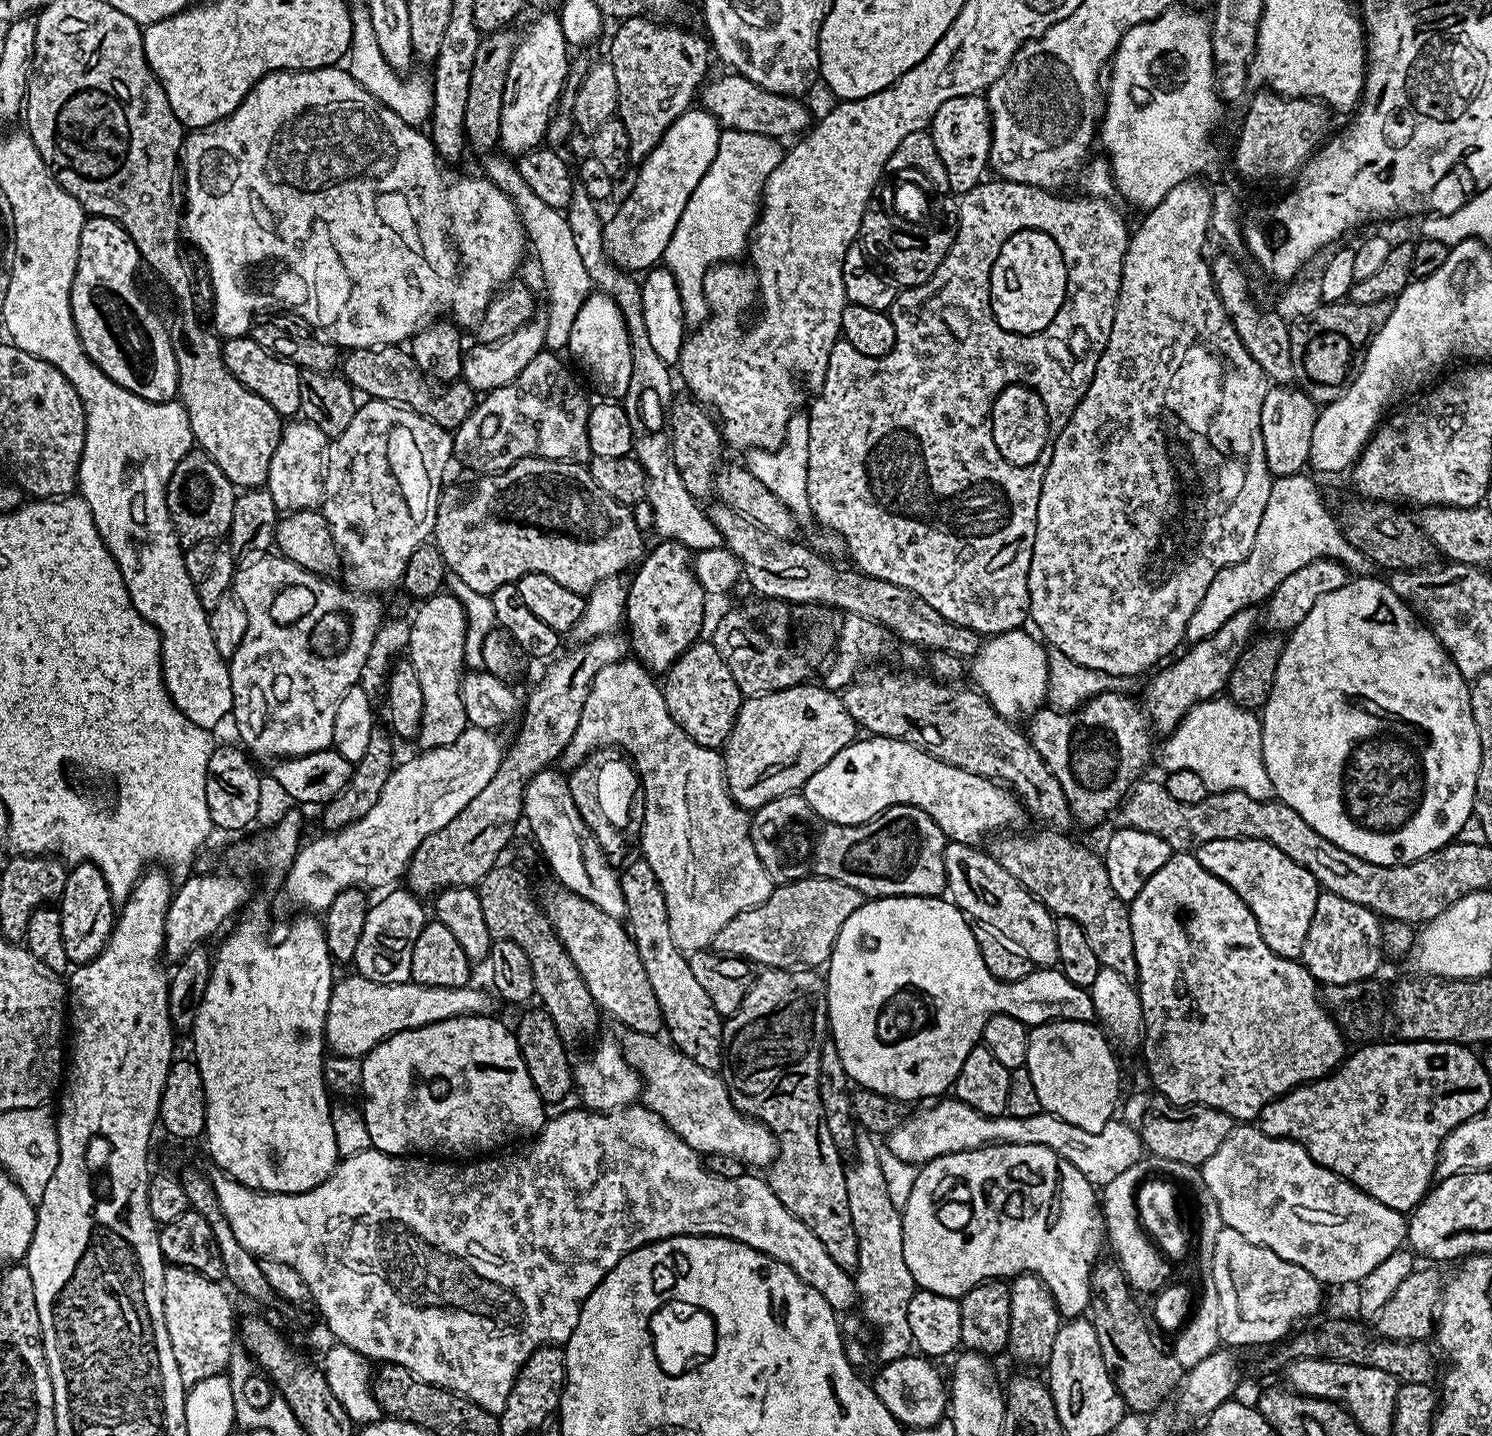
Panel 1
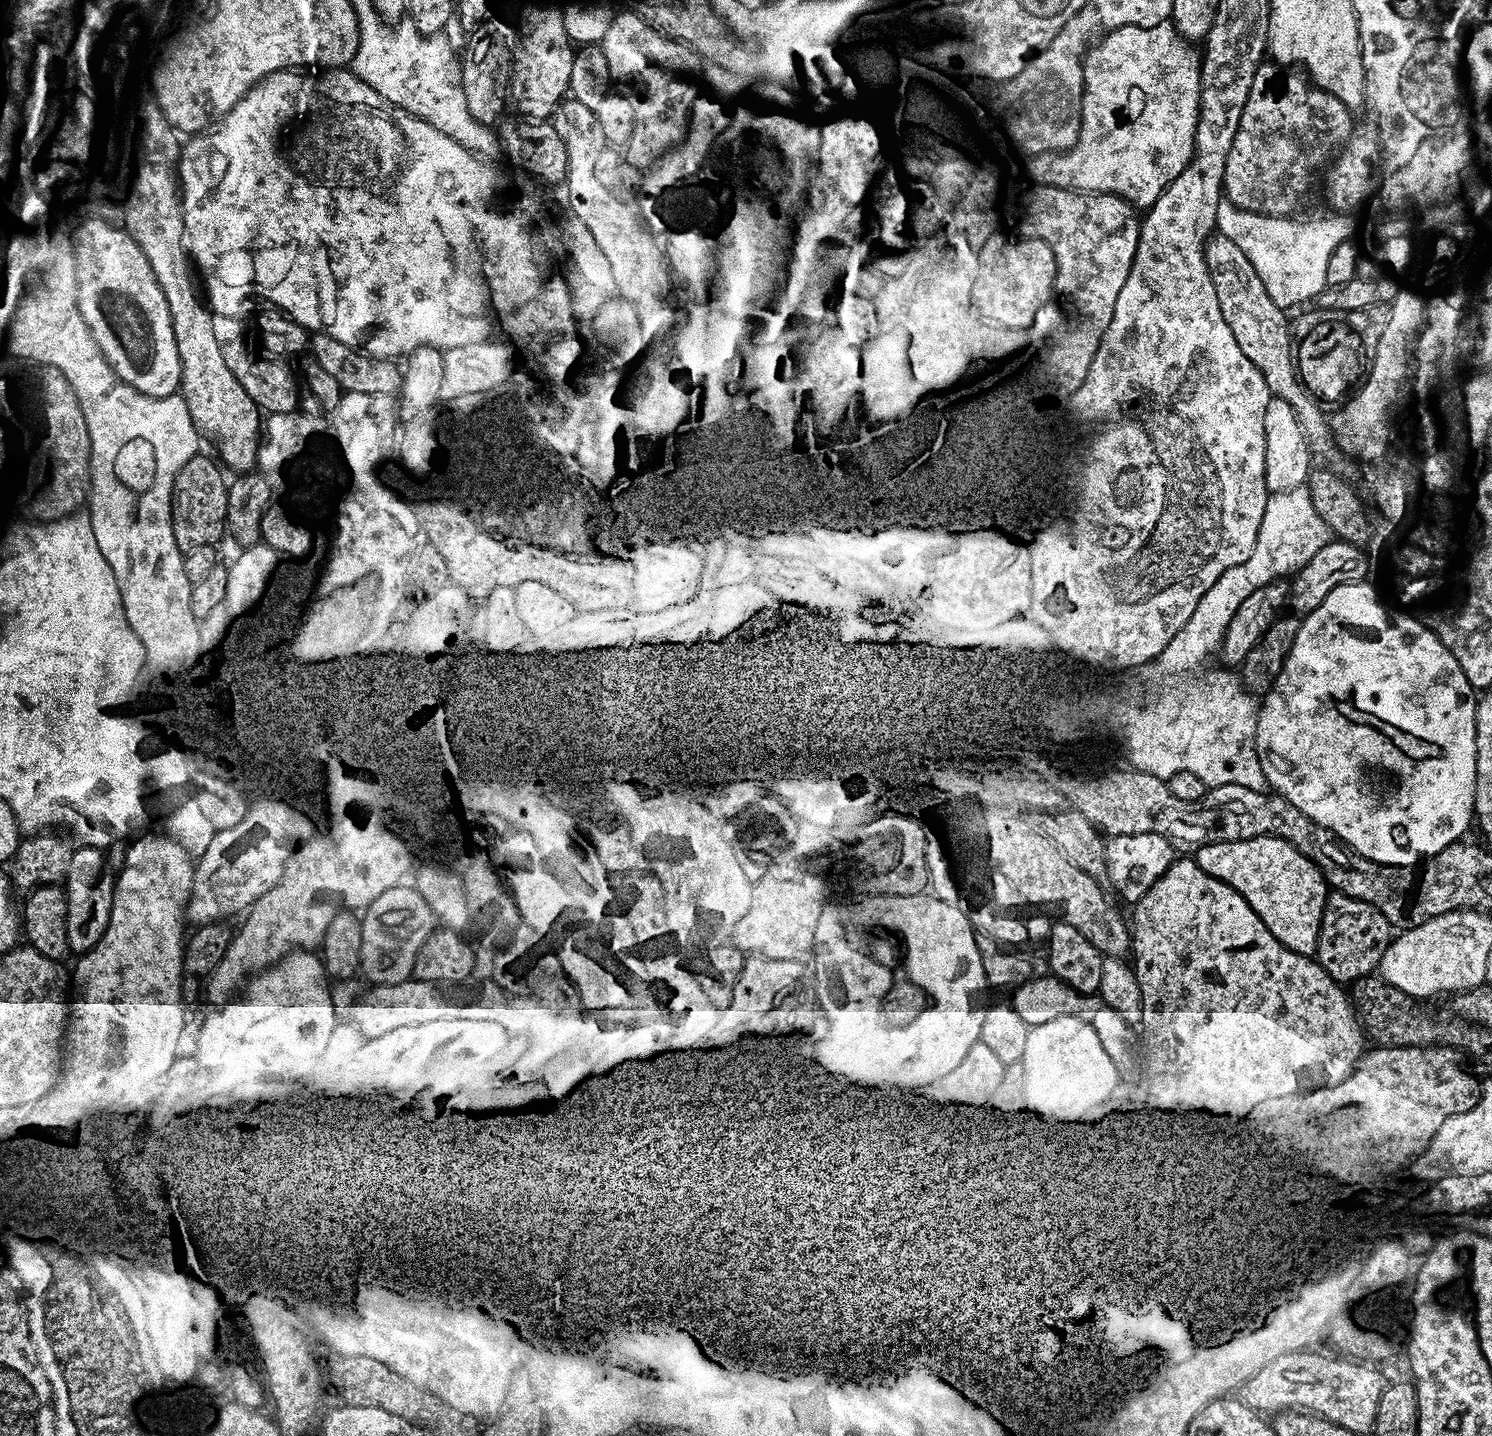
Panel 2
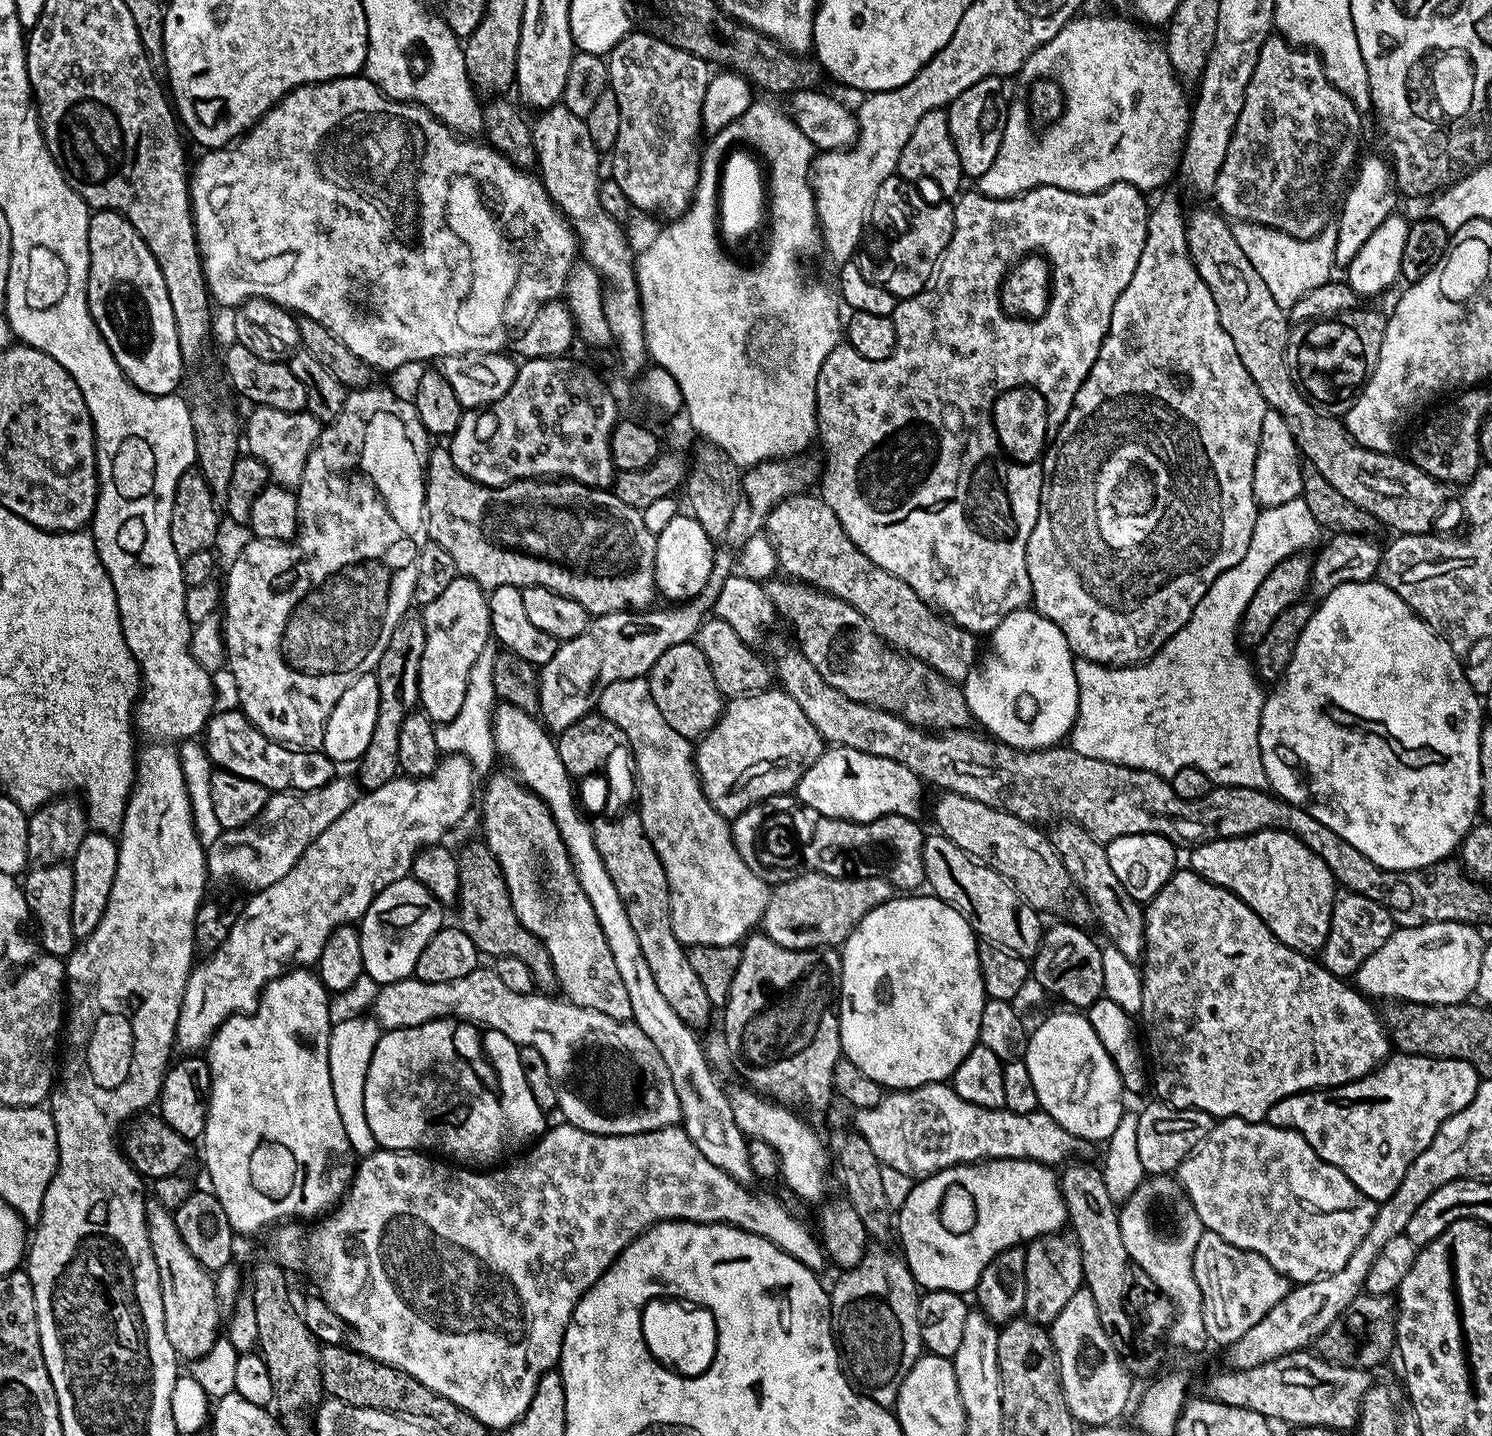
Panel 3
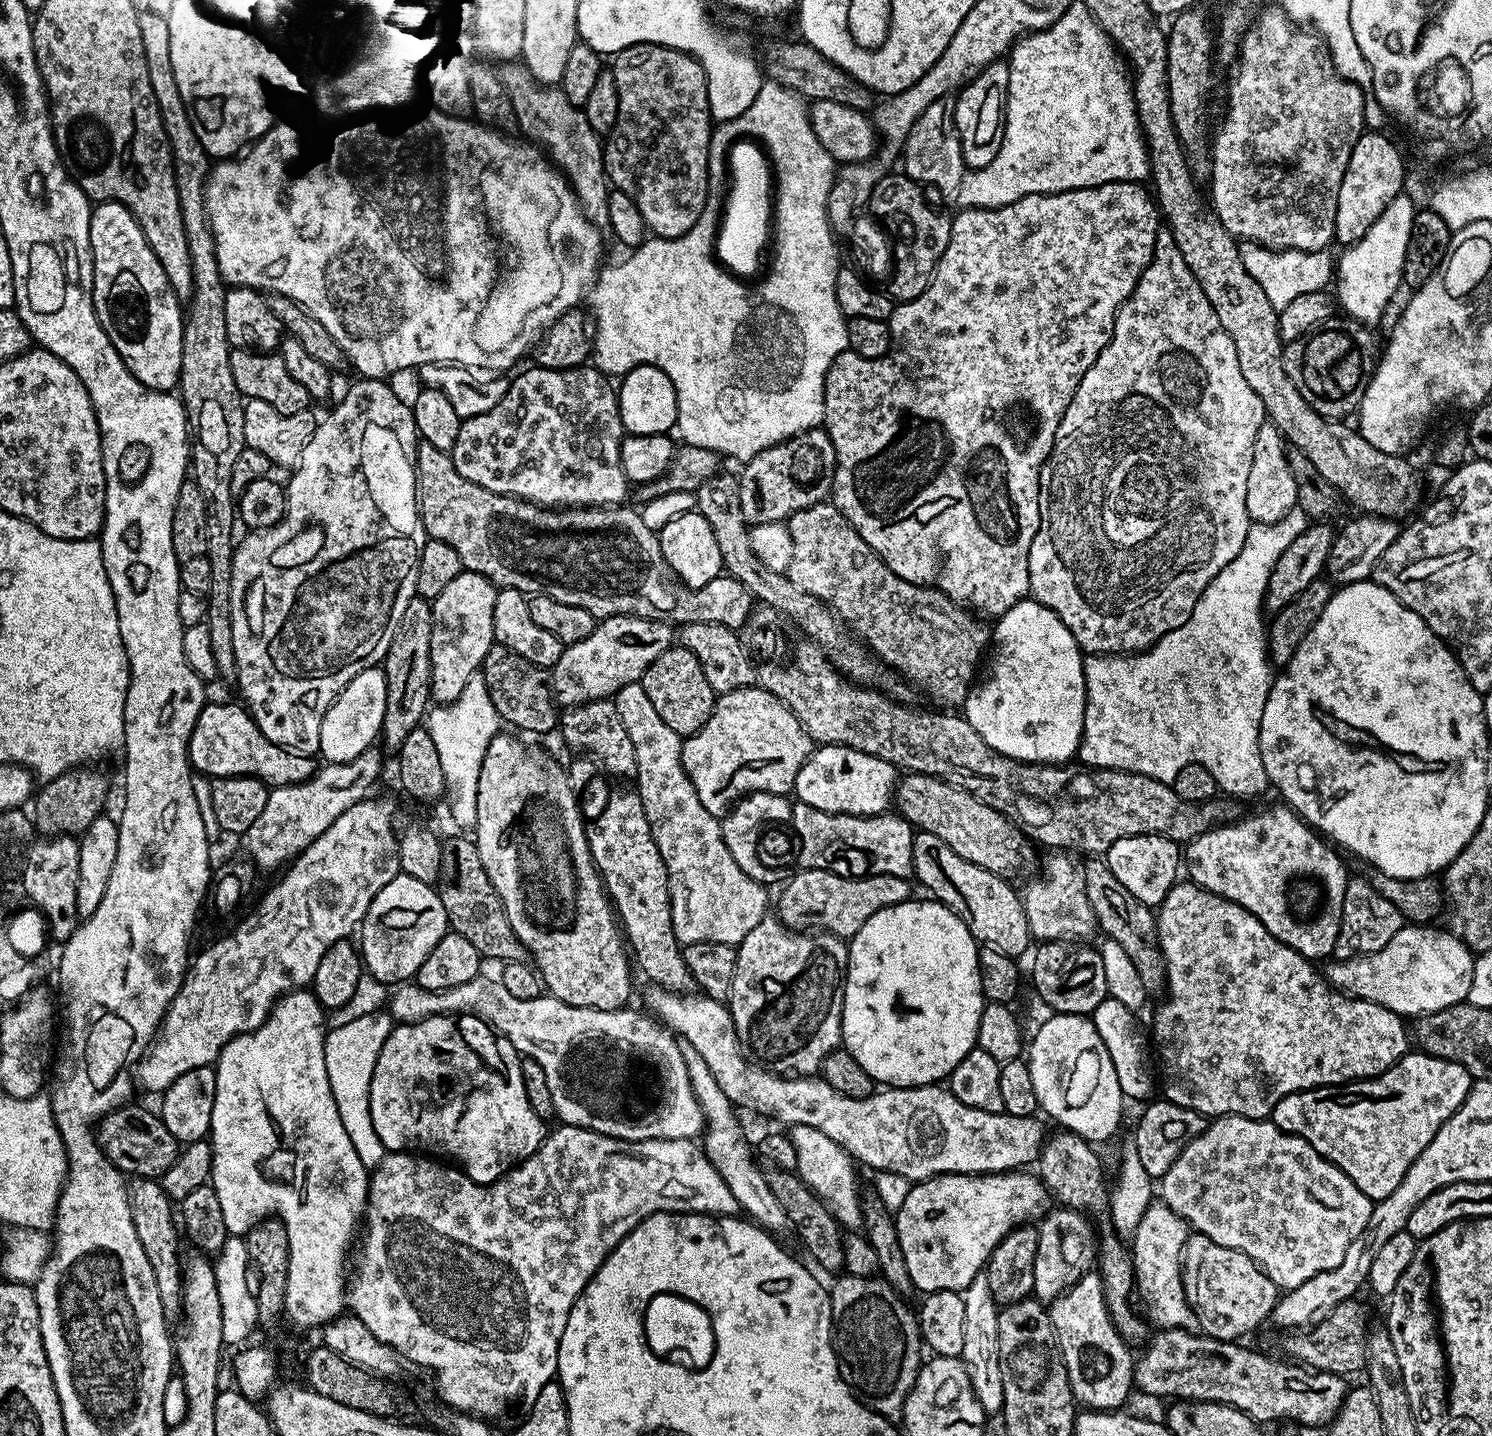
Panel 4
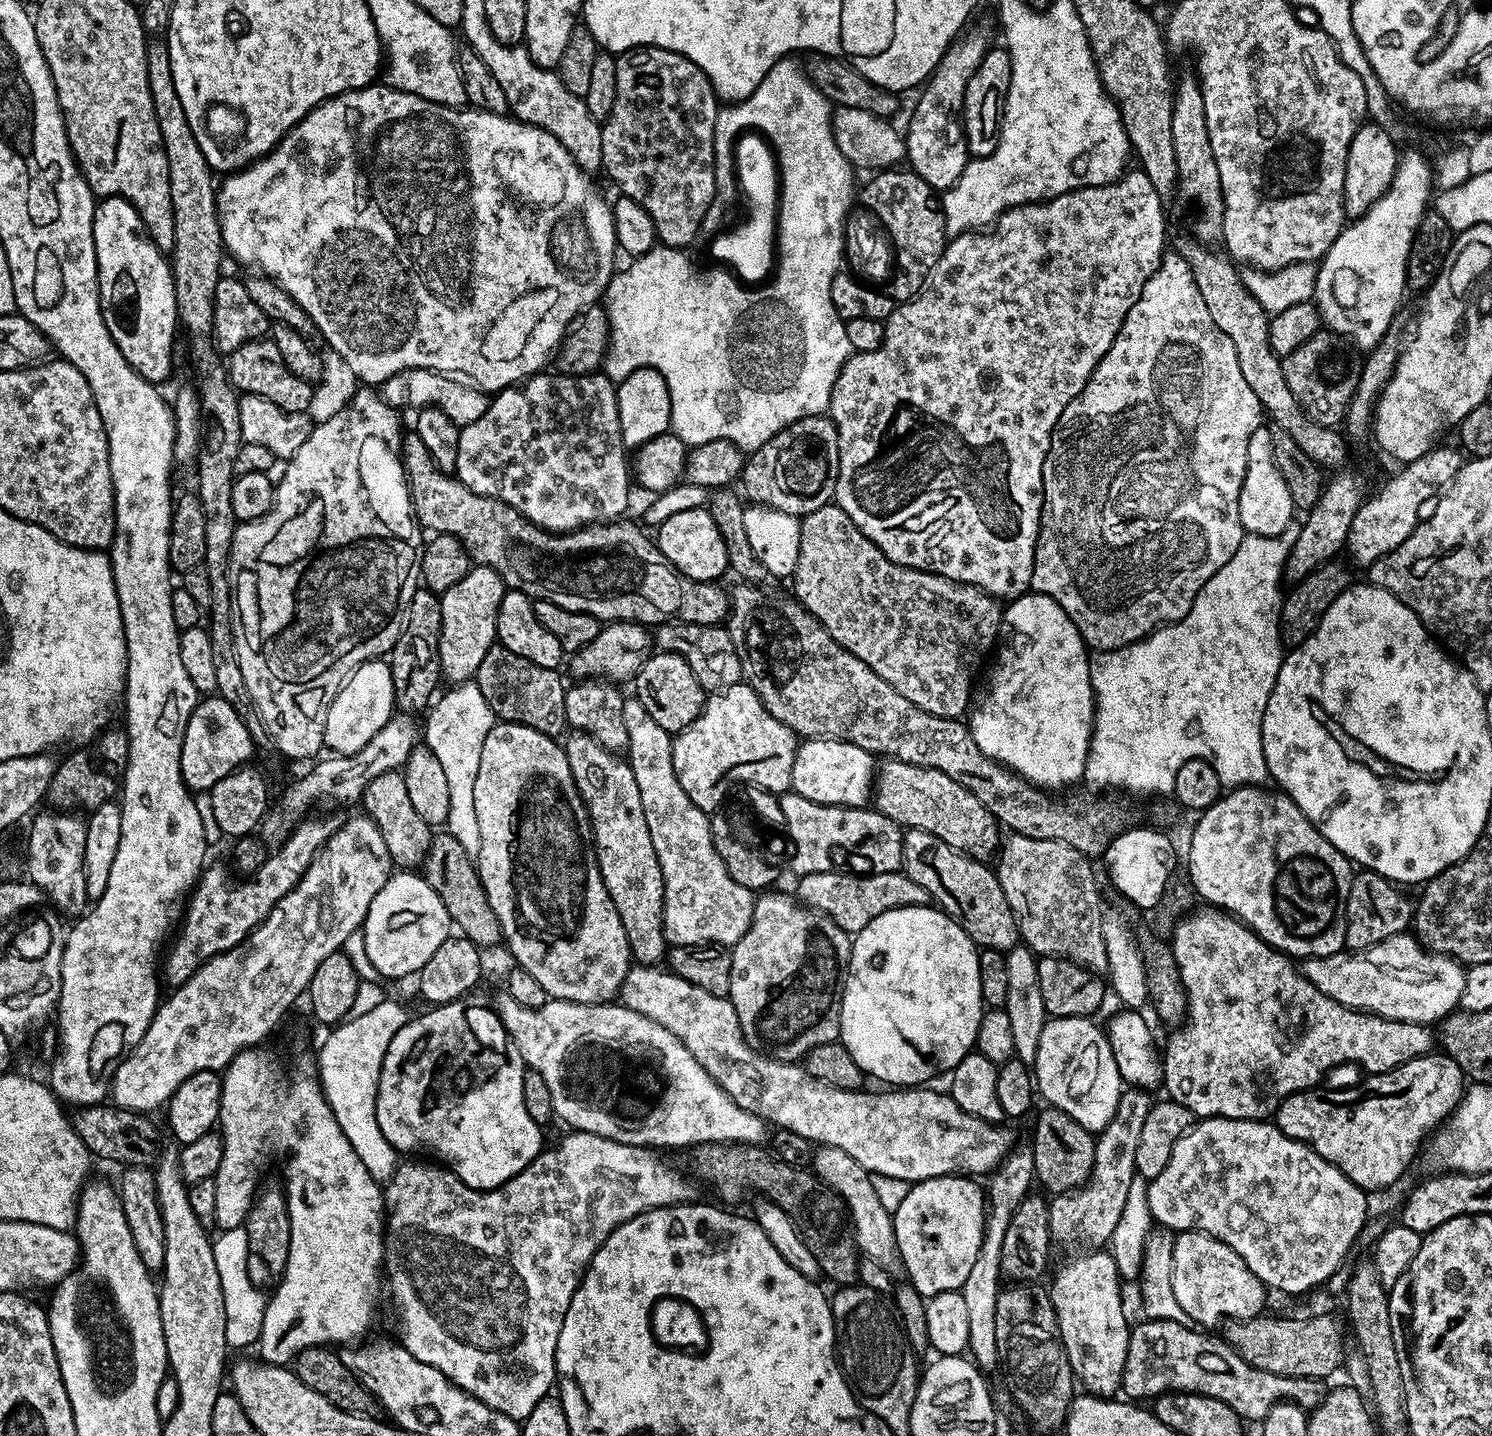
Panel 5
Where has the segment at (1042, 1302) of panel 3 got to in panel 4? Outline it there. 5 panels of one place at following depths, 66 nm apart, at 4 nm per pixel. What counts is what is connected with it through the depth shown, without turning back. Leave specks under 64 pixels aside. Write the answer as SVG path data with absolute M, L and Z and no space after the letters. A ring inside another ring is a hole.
M1056 1206L1039 1221L1038 1255L1034 1258L1034 1286L1032 1287L1032 1296L1035 1299L1041 1302L1057 1300L1067 1288L1074 1286L1074 1282L1081 1280L1084 1273L1093 1267L1094 1249L1098 1244L1098 1232L1092 1229L1092 1224L1088 1220L1091 1219L1077 1209Z

